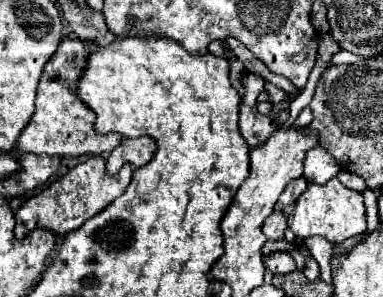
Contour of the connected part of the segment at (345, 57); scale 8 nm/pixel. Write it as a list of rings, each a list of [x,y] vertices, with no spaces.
[[[339,50],[337,54],[333,54],[331,64],[353,64],[353,62],[359,62],[359,60],[363,60],[363,58],[361,58],[361,56],[355,56],[355,54],[351,54],[351,52]]]

